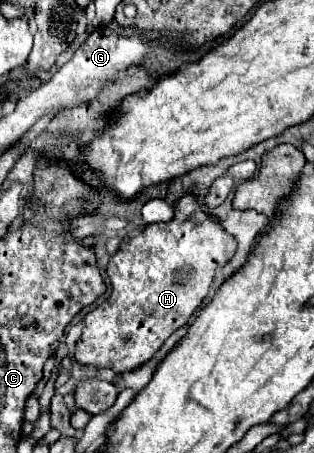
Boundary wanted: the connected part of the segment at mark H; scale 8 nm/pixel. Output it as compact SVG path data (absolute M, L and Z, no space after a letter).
M184 195L176 205L172 221L146 225L142 235L132 237L130 243L122 245L120 251L110 257L106 273L112 283L112 295L84 317L84 329L80 339L76 341L74 361L82 365L94 365L96 369L108 367L114 373L134 371L146 361L150 361L154 353L162 347L162 343L170 337L170 333L188 323L192 313L208 297L216 269L228 263L234 257L234 253L236 253L236 239L228 235L216 219L208 217L200 209L194 195Z

